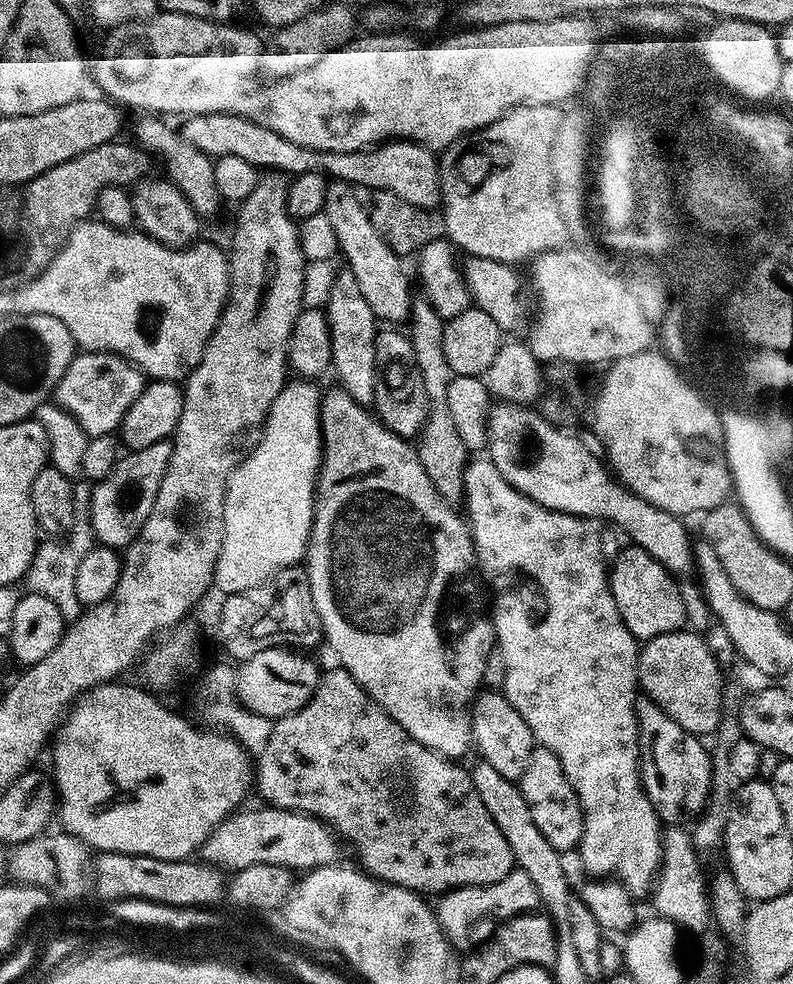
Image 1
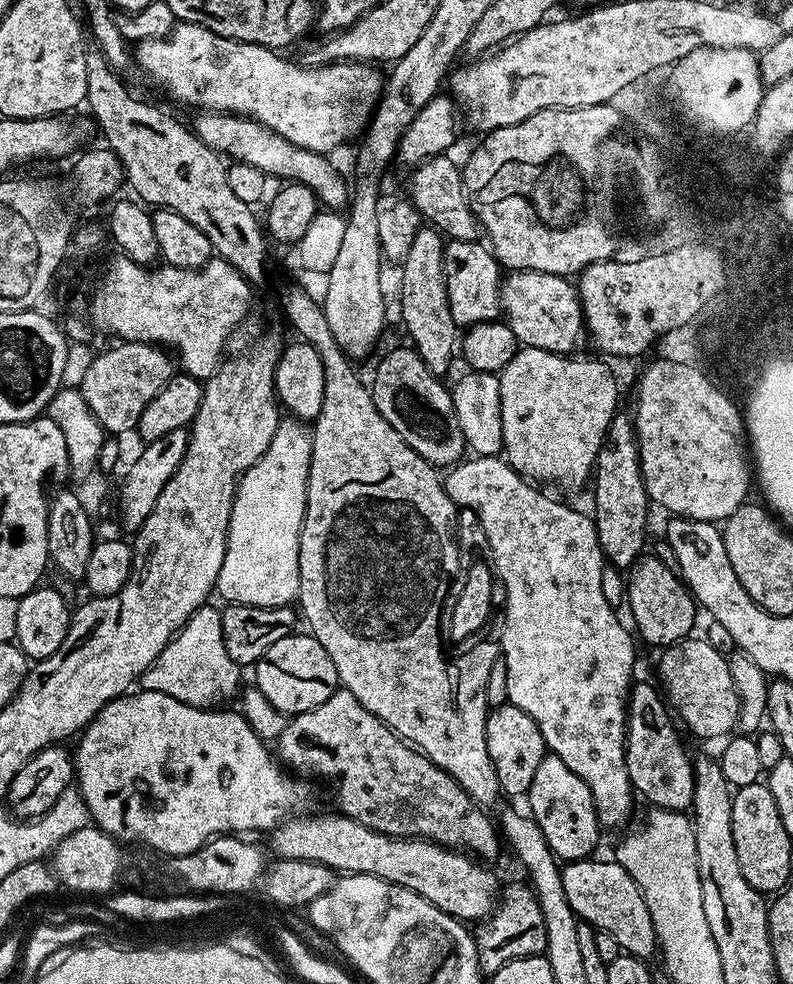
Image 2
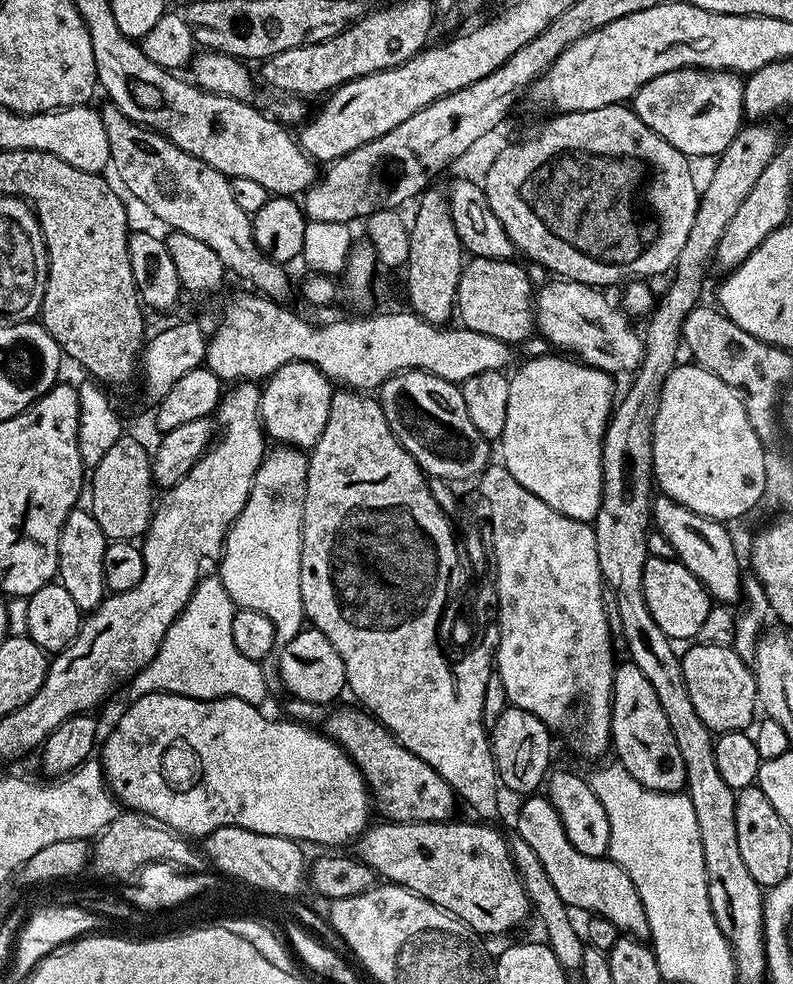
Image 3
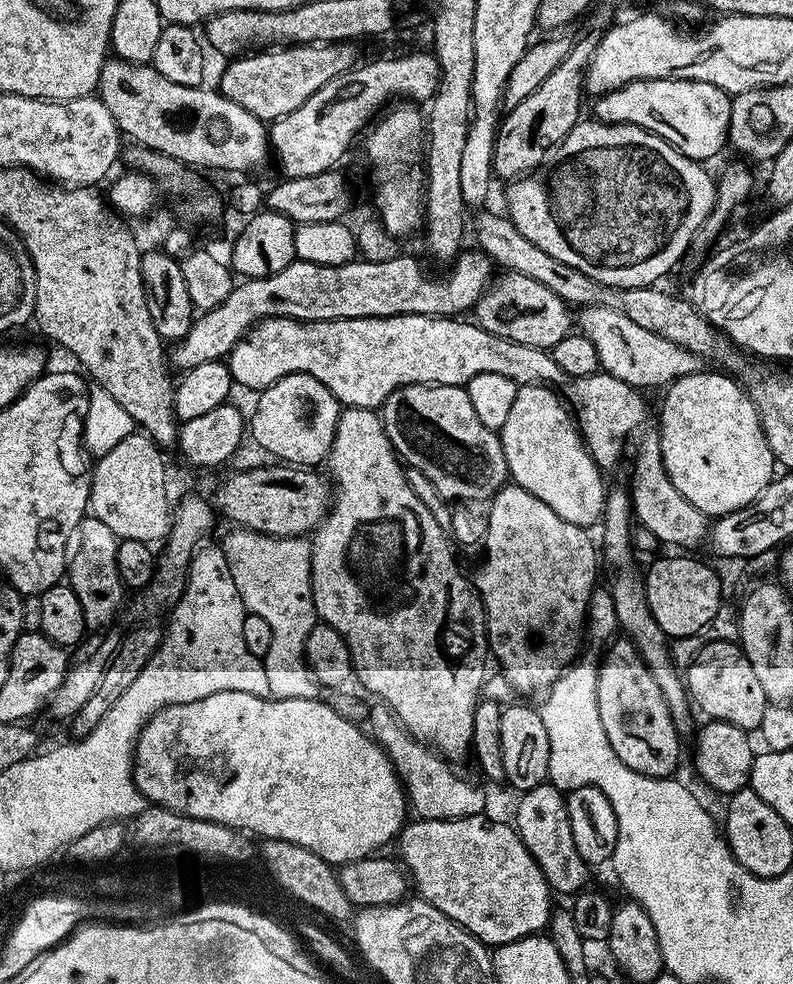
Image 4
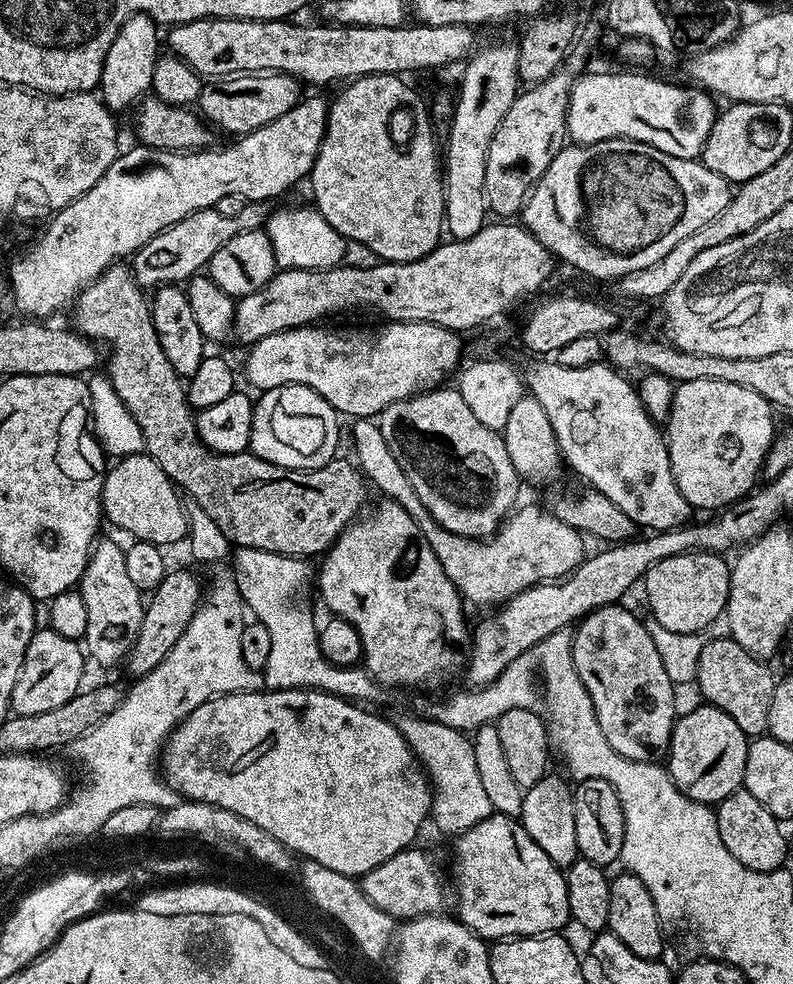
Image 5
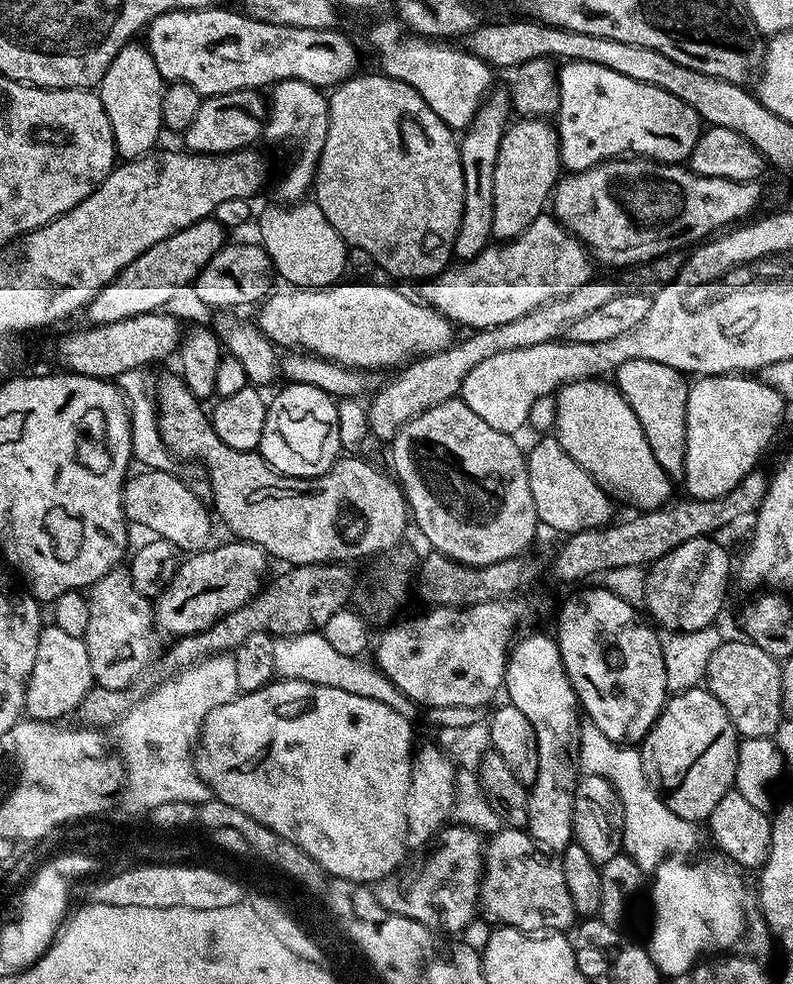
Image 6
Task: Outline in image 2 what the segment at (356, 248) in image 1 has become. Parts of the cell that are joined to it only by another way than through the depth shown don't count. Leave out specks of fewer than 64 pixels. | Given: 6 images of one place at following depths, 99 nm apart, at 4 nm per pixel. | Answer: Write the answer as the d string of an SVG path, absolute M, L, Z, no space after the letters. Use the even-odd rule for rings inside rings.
M201 111L194 123L196 137L214 151L231 158L233 161L241 160L250 166L258 166L264 175L269 178L281 176L281 181L295 182L306 186L316 195L317 201L325 209L343 209L350 200L350 184L344 181L344 176L331 164L329 157L323 152L311 152L302 146L294 146L294 142L286 142L274 130L262 126L256 120L247 116L234 116L226 112Z

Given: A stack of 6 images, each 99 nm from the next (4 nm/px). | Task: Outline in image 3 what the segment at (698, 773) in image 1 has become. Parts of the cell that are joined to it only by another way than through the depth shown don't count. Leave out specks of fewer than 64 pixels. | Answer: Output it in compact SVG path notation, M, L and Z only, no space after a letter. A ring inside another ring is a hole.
M631 662L617 663L612 674L612 743L615 759L642 786L655 792L679 792L684 788L686 766L678 754L678 742L666 722L662 702L642 670Z

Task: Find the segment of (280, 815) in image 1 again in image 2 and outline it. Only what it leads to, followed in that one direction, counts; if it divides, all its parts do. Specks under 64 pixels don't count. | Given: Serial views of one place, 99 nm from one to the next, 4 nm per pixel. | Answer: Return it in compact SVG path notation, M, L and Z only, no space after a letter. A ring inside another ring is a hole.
M297 814L290 816L287 820L283 820L283 822L271 829L270 835L272 835L272 848L276 851L275 855L279 857L279 859L285 860L286 858L302 858L303 860L309 860L310 862L322 862L324 866L332 869L333 873L336 874L351 874L354 876L357 876L358 874L366 874L367 876L377 876L386 882L402 886L406 890L414 890L414 894L418 894L422 898L426 898L434 906L438 906L446 914L455 916L456 919L461 922L469 922L468 920L476 920L475 922L480 922L492 915L492 910L498 903L498 888L496 892L496 876L490 869L488 869L491 867L489 867L487 863L473 858L469 855L469 853L463 850L444 848L442 845L436 844L432 840L421 840L419 838L409 838L407 836L387 836L378 830L370 830L370 826L362 826L362 822L354 822L354 818L350 818L349 816L345 816L343 814L335 814L336 816L312 815L313 814Z

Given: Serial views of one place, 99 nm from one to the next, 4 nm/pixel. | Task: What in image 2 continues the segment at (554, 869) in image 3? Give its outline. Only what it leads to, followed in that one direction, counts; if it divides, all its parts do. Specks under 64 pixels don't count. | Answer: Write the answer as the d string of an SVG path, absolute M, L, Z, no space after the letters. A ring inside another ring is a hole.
M596 859L573 860L561 867L566 902L570 902L574 914L583 923L611 934L627 955L645 962L651 961L651 956L657 955L658 941L650 909L646 906L646 898L642 898L642 890L638 890L638 882L634 882L634 878L630 878L630 874L626 874L626 870L615 859Z

